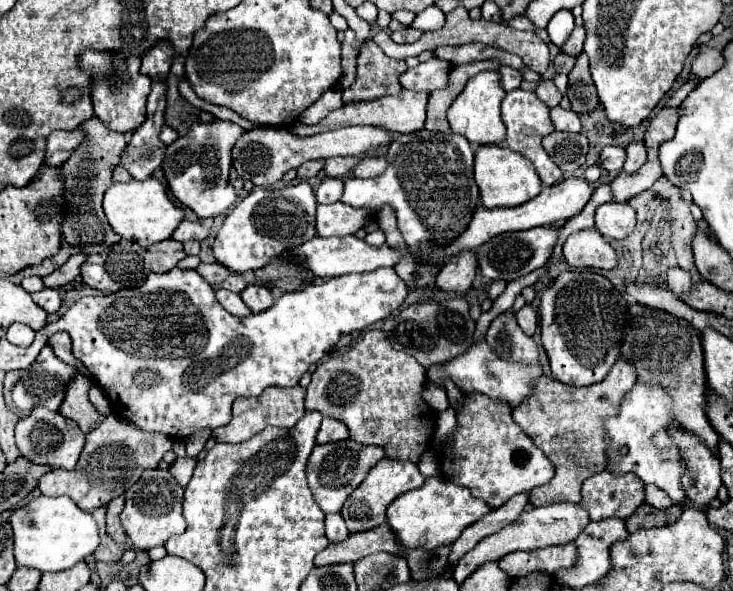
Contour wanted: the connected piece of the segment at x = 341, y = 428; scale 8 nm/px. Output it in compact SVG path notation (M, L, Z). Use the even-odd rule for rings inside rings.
M322 419L322 427L316 435L316 443L330 443L330 441L342 441L348 437L348 427L338 419Z

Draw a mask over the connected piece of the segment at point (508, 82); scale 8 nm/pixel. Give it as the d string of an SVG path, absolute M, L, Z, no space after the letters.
M502 65L502 67L500 67L500 75L502 75L502 87L504 87L506 91L518 89L520 83L522 83L522 73L516 71L516 69L512 69L512 67Z

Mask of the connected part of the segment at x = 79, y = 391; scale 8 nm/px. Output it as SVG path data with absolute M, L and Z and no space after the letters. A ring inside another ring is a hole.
M76 375L72 379L66 399L60 407L60 413L64 417L76 421L84 433L92 431L96 427L96 423L100 421L100 413L88 401L88 389L90 389L90 381L84 375Z

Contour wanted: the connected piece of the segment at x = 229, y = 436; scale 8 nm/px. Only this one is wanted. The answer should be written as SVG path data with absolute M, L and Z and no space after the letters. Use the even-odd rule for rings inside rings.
M300 385L296 387L272 387L266 389L258 397L240 397L232 405L232 421L224 427L218 427L212 431L214 439L220 443L242 443L252 437L252 431L262 431L268 425L290 429L304 416L304 397L306 389Z

